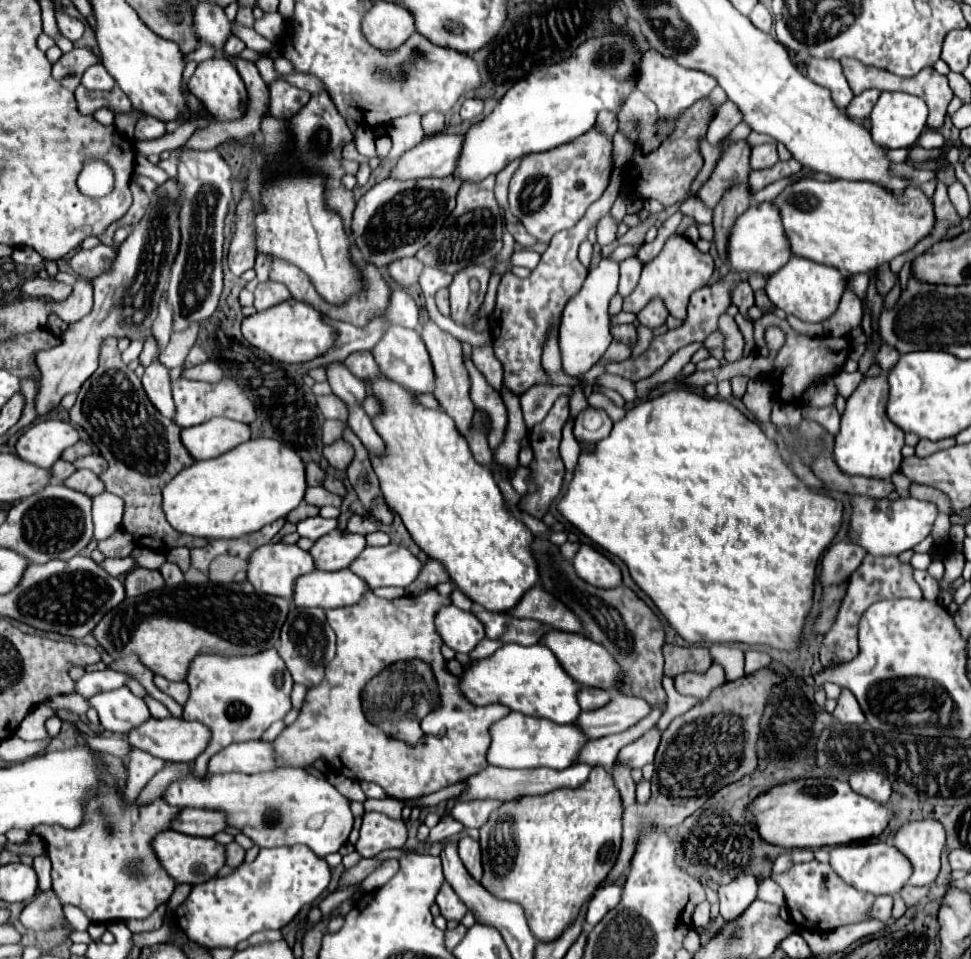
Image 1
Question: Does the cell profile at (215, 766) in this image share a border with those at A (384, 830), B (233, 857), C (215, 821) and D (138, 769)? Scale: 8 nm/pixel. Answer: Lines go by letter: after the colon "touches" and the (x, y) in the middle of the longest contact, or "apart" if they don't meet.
A: apart
B: apart
C: apart
D: apart

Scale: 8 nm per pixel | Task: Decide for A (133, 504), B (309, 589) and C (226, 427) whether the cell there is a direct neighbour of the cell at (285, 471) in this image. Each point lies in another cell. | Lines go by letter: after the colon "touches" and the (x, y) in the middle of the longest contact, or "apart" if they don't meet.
A: touches (166, 516)
B: apart
C: touches (225, 451)

